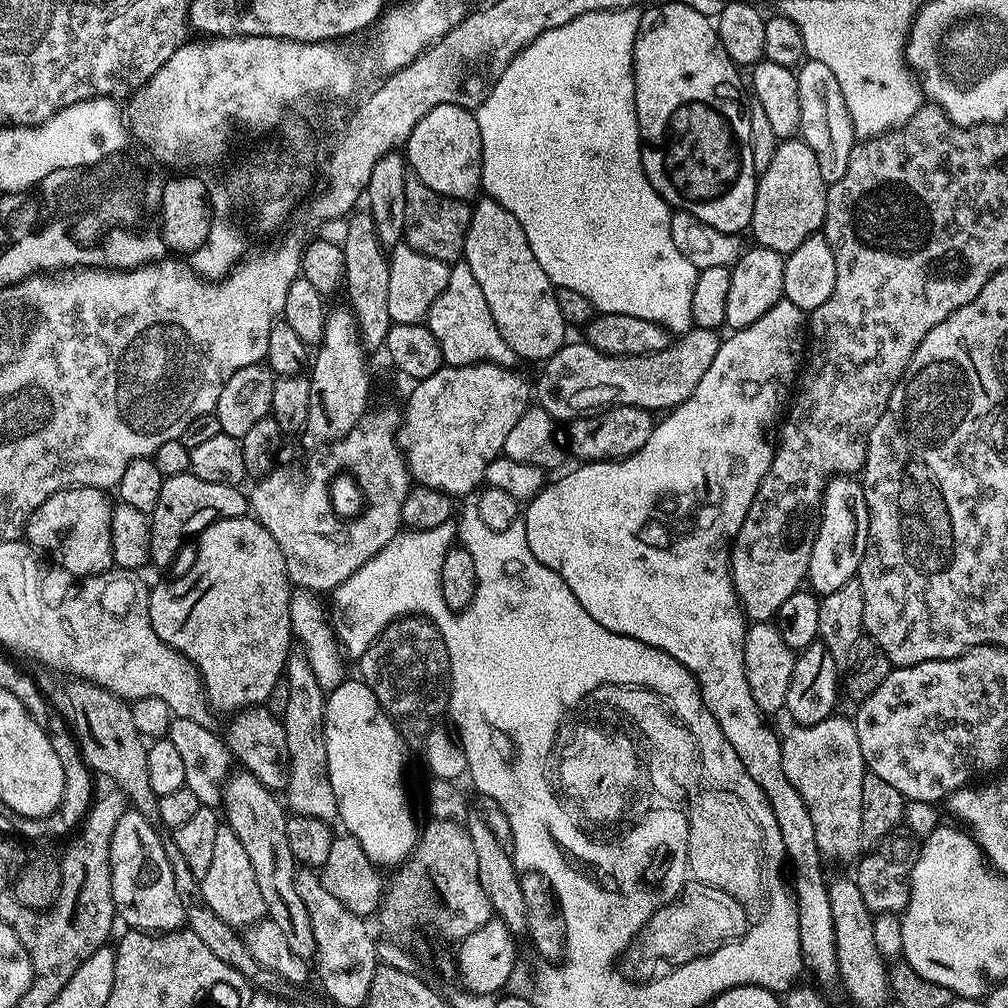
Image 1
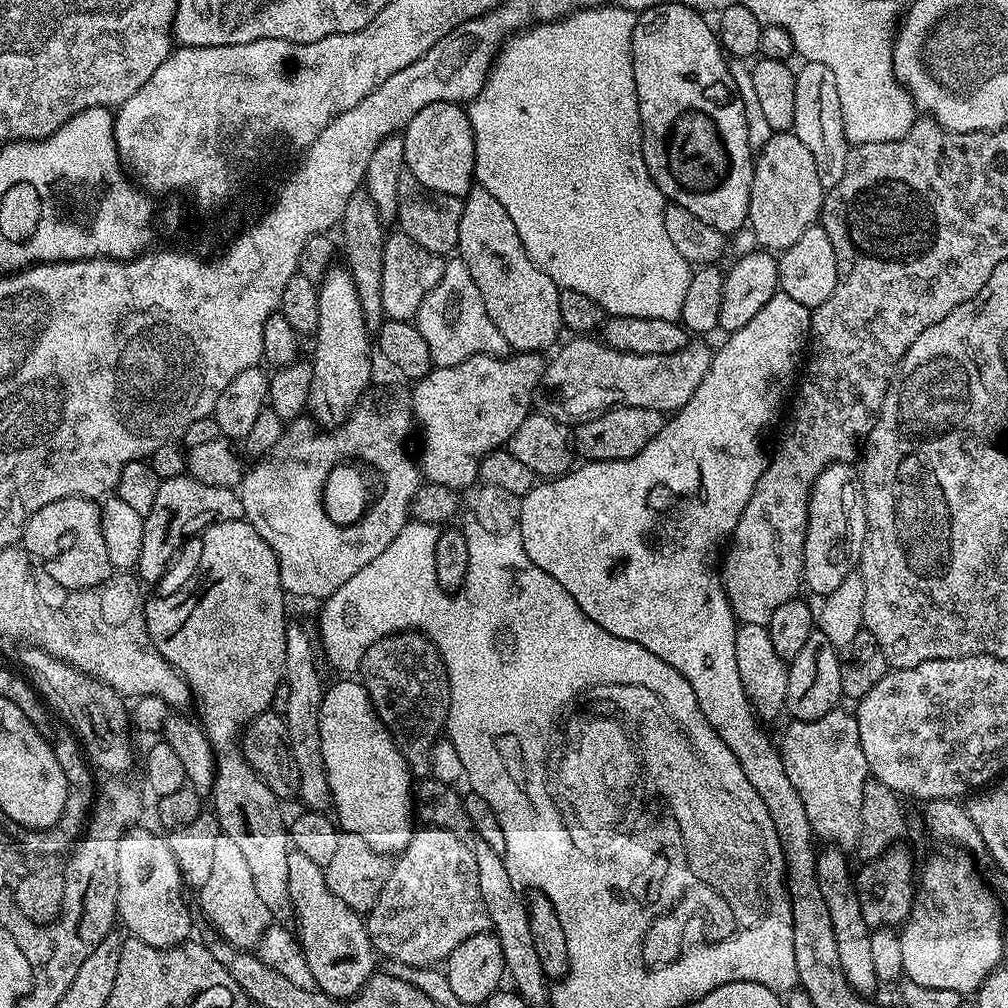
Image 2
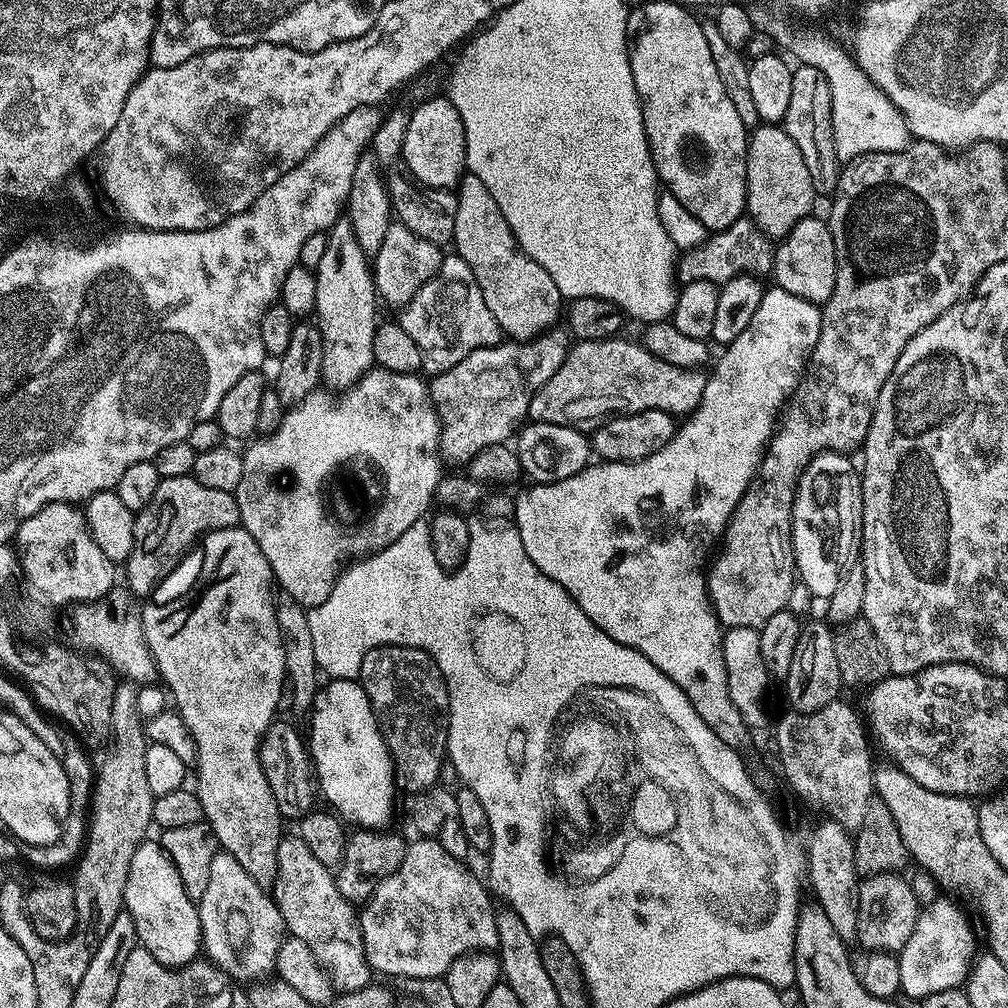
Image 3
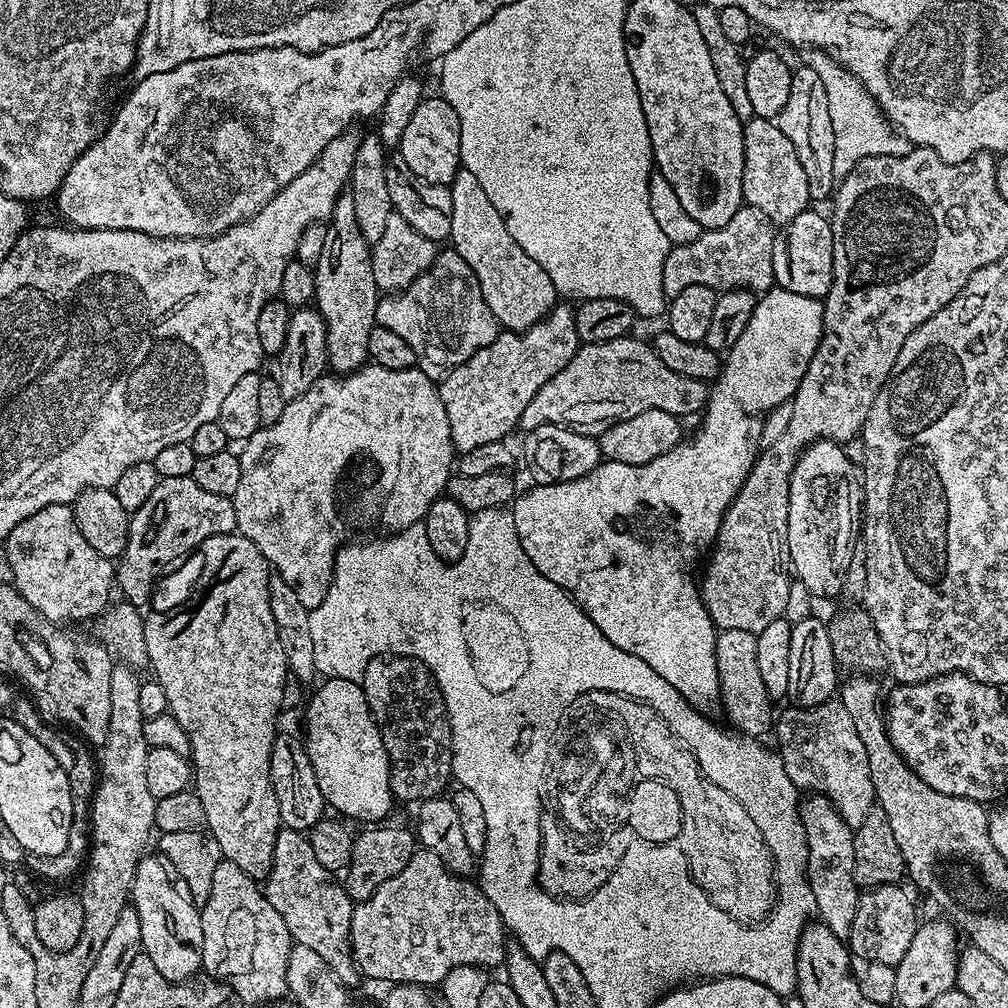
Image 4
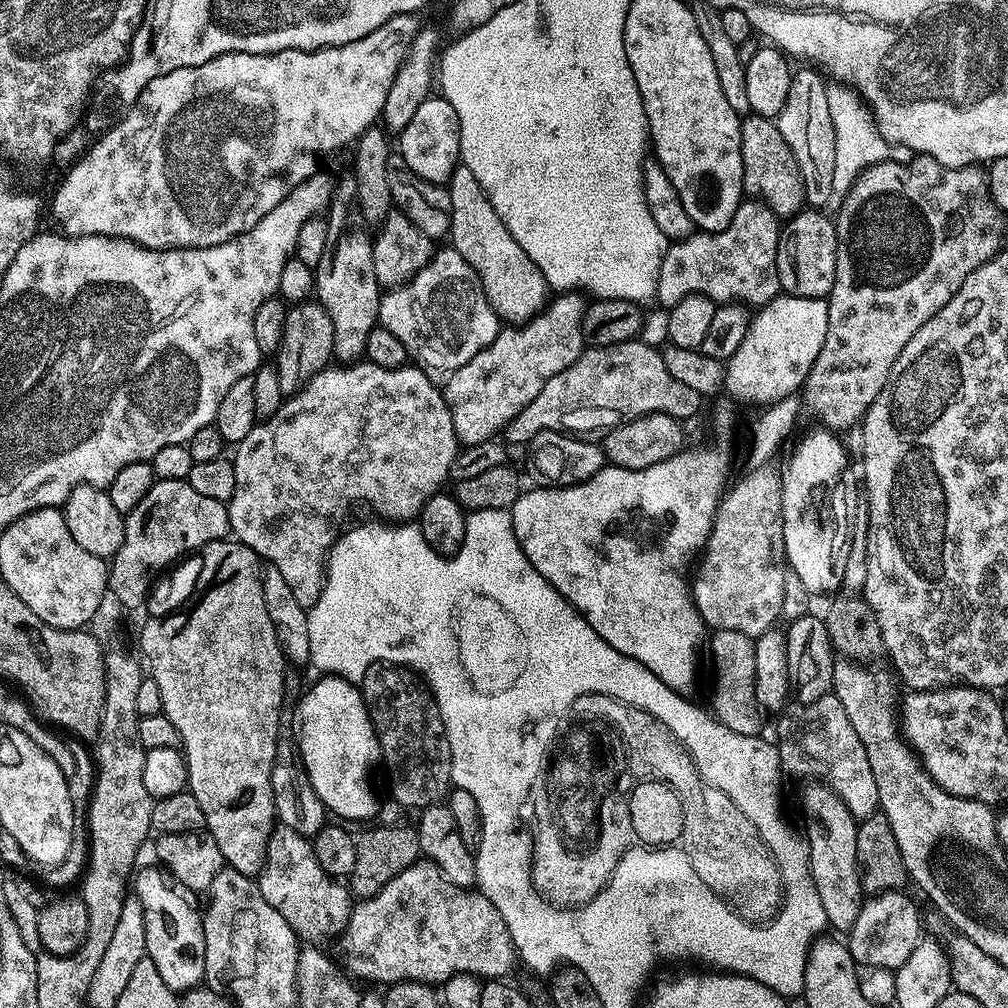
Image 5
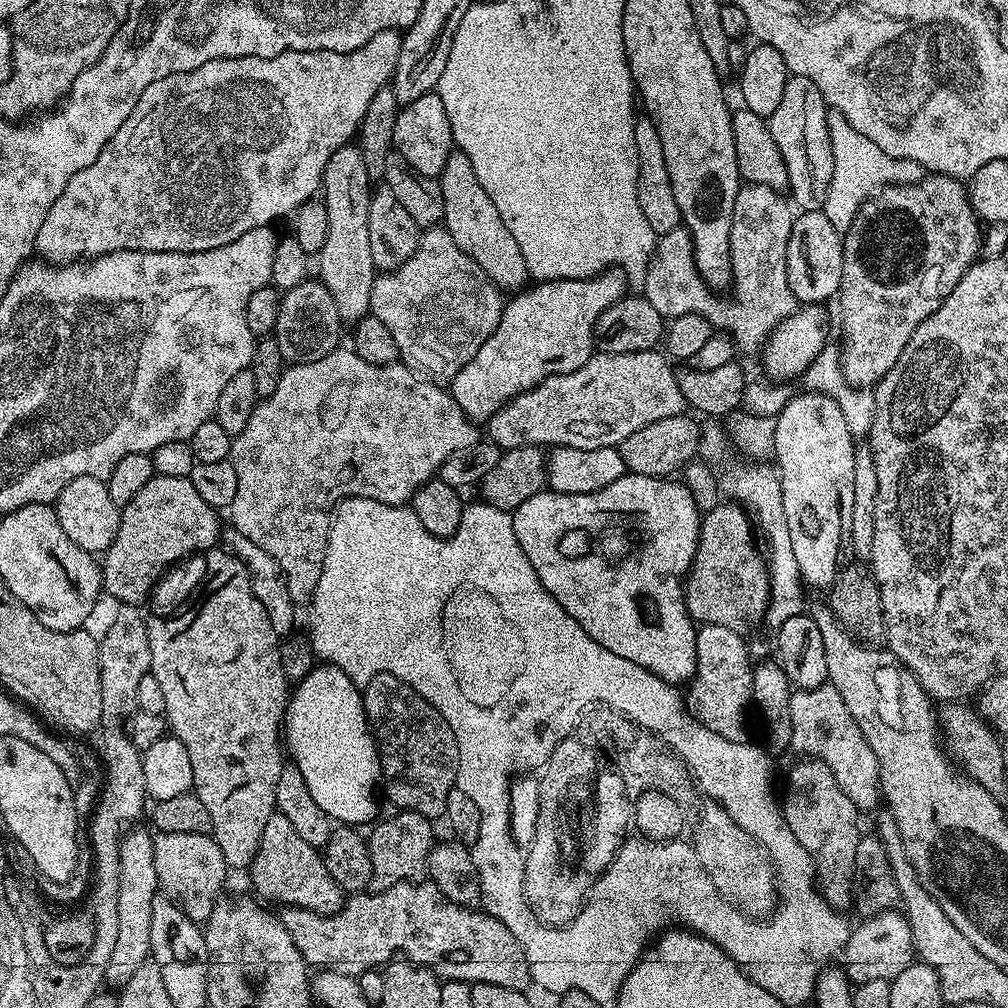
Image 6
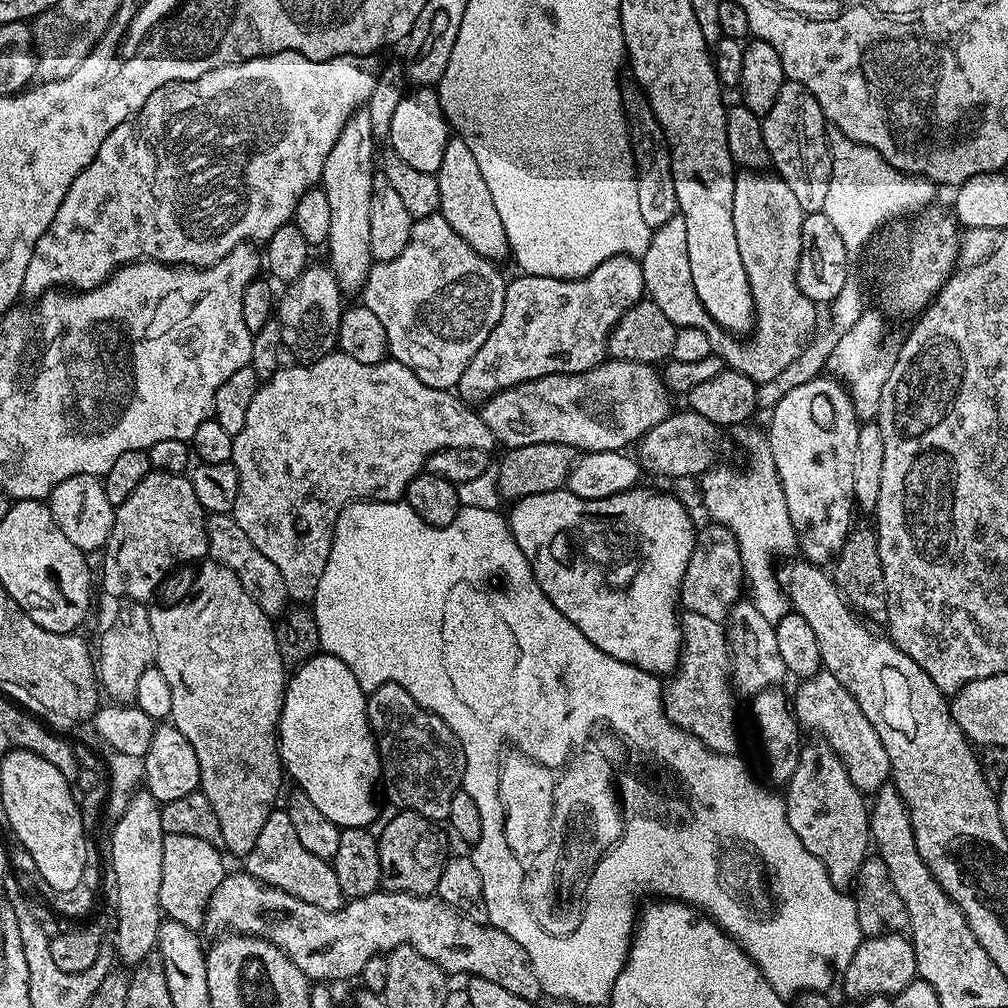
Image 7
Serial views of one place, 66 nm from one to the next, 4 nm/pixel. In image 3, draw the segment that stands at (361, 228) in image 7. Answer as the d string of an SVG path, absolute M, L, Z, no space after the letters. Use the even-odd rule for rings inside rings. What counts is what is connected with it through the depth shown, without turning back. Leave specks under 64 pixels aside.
M346 218L337 220L336 224L328 229L326 250L322 253L322 262L316 267L316 310L315 319L318 321L320 337L322 338L322 370L320 379L323 387L352 388L367 372L371 372L376 359L374 358L374 330L378 323L376 317L376 282L372 278L369 259L364 254L351 230L351 224Z

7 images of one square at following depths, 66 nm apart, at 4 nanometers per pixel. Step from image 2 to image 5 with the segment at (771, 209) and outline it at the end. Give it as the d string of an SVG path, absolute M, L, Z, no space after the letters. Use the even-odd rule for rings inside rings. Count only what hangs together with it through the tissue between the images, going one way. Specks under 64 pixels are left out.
M748 114L740 121L742 134L742 170L744 191L749 197L768 203L777 216L791 218L805 207L804 187L798 170L798 162L782 138L779 123L766 116Z

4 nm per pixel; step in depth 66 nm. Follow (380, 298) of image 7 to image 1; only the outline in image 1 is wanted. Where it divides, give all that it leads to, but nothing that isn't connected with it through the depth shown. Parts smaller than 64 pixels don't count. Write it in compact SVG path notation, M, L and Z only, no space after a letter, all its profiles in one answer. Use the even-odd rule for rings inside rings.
M456 262L449 267L446 290L434 298L426 323L430 334L438 338L445 365L454 368L467 364L497 364L511 369L517 367L518 358L514 350L506 346L506 338L498 334L498 326L494 326L494 314L490 314L490 306L486 306L486 298L474 278L474 270L470 270L468 264Z

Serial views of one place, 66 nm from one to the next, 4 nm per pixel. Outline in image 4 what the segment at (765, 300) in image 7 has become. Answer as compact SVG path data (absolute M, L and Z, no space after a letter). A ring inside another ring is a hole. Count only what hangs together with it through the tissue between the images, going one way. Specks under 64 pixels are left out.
M741 206L734 214L734 218L726 222L726 226L705 231L694 242L675 245L669 251L662 272L665 297L671 298L682 294L682 290L686 290L688 286L708 286L717 290L747 288L753 294L769 291L774 284L774 242L777 235L777 229L764 217L762 210Z

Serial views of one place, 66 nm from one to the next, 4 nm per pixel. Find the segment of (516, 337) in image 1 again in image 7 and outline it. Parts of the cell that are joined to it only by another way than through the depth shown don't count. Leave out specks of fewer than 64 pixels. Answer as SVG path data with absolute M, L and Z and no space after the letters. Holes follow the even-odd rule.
M453 135L446 142L446 151L442 153L442 166L434 173L438 182L438 198L440 199L439 215L454 226L458 234L482 258L503 262L509 259L508 239L506 228L502 226L502 217L494 206L494 198L482 179L482 169L478 167L478 161L474 158L470 146L460 136Z

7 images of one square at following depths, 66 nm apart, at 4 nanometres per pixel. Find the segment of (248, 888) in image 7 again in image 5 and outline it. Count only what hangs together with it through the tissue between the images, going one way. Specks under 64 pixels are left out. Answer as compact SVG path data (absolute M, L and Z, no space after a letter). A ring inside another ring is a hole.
M423 858L402 870L402 874L390 878L378 894L361 899L353 907L348 925L339 933L338 939L339 963L357 981L368 980L364 982L376 986L391 986L401 980L417 980L420 984L440 986L445 980L454 978L454 974L470 974L496 982L507 977L504 975L518 964L516 947L510 938L510 930L506 930L506 922L502 922L502 914L494 910L492 903L479 890L458 888L446 882L438 866Z

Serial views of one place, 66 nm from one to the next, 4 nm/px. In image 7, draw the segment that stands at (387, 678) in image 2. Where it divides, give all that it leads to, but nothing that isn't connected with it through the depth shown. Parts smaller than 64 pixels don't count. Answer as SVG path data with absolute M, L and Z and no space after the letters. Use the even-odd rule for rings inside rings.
M383 684L367 693L368 725L372 727L372 736L376 739L376 749L380 755L382 773L382 792L388 795L393 809L417 812L433 822L447 821L450 814L450 798L461 791L464 783L464 751L462 742L433 712L427 712L421 704L414 702L410 694L397 684Z

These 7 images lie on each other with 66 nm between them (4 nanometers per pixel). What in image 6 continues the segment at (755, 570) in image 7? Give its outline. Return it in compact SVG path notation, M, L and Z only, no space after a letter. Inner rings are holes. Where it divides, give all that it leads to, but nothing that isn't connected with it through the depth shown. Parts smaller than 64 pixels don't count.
M706 418L700 423L700 434L699 434L699 450L697 455L701 458L702 462L710 462L706 468L709 477L712 480L720 480L722 488L733 494L733 501L745 504L745 507L751 512L754 517L755 523L759 528L759 531L763 534L766 533L768 540L769 552L766 552L768 557L769 565L769 580L771 582L771 597L768 600L767 614L765 616L765 625L769 625L772 630L780 628L783 622L786 622L789 618L798 617L805 613L806 608L804 604L806 602L804 598L804 591L806 591L803 583L803 577L798 570L798 562L795 561L794 546L791 545L789 520L786 518L785 506L782 503L782 492L779 473L775 470L773 465L766 462L751 462L744 459L735 449L730 442L724 425L721 421Z

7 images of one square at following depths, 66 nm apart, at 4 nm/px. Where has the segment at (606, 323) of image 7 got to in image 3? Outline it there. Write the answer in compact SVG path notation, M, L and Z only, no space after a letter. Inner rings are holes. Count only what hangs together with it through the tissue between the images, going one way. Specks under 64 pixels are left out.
M545 334L534 340L501 342L492 348L474 350L474 354L466 354L458 366L431 377L430 399L440 420L439 453L445 461L453 460L456 464L467 465L482 449L511 441L517 435L518 429L525 423L534 394L547 380L554 378L568 353L569 341L552 335Z

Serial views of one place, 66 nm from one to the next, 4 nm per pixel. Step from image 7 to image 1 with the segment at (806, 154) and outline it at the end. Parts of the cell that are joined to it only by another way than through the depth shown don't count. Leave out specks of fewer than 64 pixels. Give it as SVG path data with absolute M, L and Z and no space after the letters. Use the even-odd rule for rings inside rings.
M805 59L796 72L798 82L798 102L800 103L799 135L808 143L818 160L822 178L828 186L838 182L850 166L852 147L858 143L858 137L852 118L846 108L846 98L842 96L842 86L834 78L834 70L817 60Z

